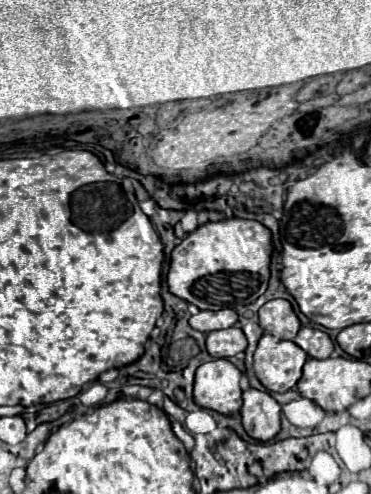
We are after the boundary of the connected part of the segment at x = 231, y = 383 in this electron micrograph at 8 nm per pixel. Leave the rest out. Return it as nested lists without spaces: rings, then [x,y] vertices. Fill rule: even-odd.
[[[210,360],[196,370],[194,402],[202,408],[232,416],[242,408],[242,372],[230,360]]]

